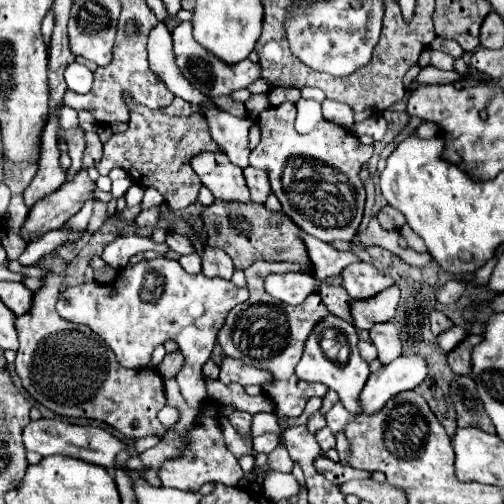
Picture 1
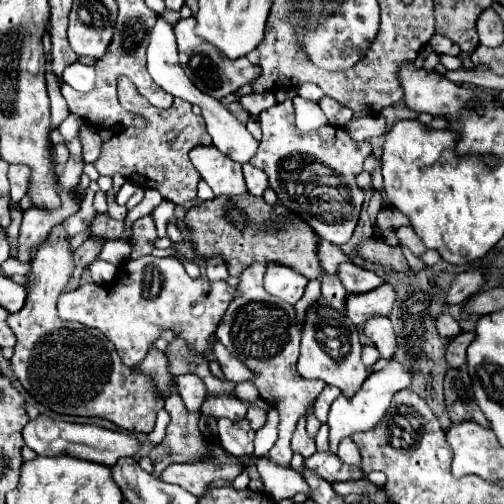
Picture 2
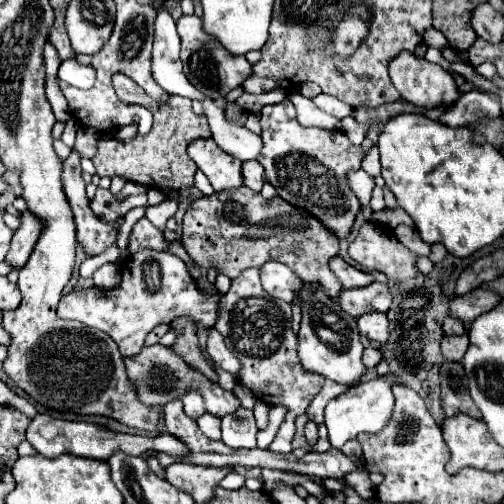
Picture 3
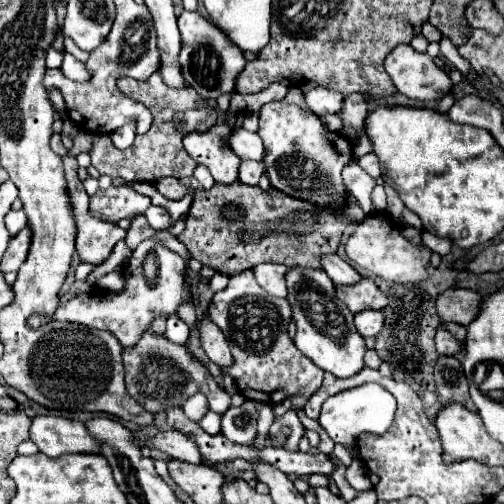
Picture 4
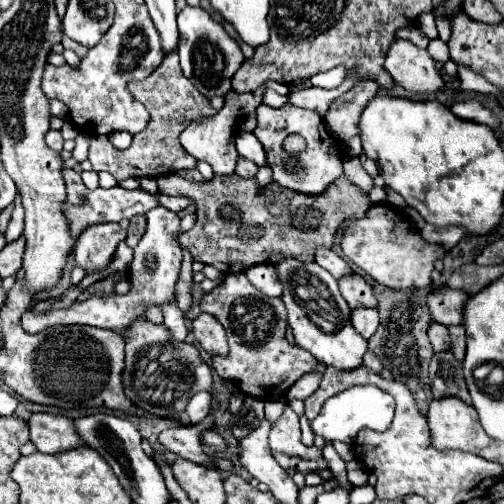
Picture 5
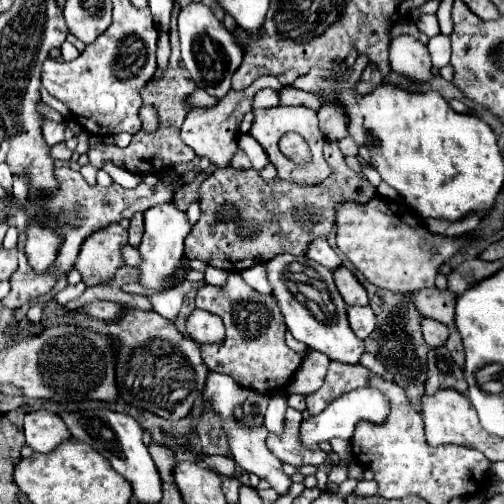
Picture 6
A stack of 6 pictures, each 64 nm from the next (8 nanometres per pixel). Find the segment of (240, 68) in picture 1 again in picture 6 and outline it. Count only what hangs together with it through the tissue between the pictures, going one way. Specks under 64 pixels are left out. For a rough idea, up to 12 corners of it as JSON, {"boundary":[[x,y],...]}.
{"boundary":[[204,4],[180,10],[182,62],[222,98],[242,50]]}

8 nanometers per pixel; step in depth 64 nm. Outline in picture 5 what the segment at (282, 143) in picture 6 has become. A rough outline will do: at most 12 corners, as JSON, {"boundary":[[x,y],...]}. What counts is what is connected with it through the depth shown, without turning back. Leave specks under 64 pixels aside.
{"boundary":[[296,134],[284,140],[283,147],[290,154],[306,150],[304,140]]}

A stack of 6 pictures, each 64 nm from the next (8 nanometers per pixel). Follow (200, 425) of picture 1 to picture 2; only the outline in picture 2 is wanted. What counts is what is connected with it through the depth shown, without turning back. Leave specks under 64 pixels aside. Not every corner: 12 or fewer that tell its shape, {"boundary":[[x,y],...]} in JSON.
{"boundary":[[236,460],[172,464],[162,480],[202,498],[214,480],[234,480]]}

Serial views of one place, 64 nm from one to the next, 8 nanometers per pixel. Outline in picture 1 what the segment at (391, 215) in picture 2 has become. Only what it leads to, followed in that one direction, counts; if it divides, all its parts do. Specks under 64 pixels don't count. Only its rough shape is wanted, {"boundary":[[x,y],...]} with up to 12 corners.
{"boundary":[[392,206],[378,212],[384,230],[398,230],[406,224],[402,212]]}

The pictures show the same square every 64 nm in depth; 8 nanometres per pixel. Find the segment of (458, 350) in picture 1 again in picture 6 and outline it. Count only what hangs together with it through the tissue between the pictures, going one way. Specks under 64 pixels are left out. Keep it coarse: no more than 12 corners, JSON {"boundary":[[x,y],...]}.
{"boundary":[[422,320],[422,336],[430,348],[442,346],[448,338],[448,326]]}

